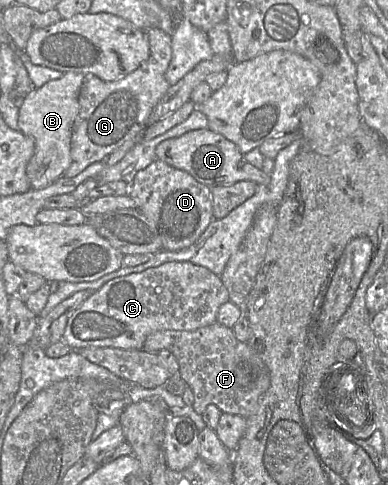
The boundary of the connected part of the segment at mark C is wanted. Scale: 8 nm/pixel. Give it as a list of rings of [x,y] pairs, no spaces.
[[[188,261],[166,262],[108,281],[89,296],[68,318],[61,341],[72,350],[88,347],[142,349],[146,338],[157,331],[193,331],[217,322],[221,305],[229,301],[228,291],[221,277],[206,267]]]

